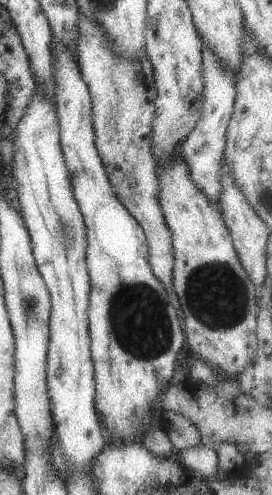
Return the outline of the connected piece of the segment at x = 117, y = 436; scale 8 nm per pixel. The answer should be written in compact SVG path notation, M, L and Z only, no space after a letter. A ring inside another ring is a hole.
M53 38L51 54L55 80L53 101L59 125L59 146L69 174L73 198L79 206L85 224L85 264L89 273L90 288L86 313L90 356L94 368L94 407L97 414L103 418L103 426L107 430L107 443L115 442L123 446L129 442L140 442L151 430L151 404L168 388L169 379L175 372L175 356L184 346L184 335L181 333L181 324L165 288L151 272L145 233L113 194L113 187L109 184L101 158L97 154L89 91L81 78L76 55Z

